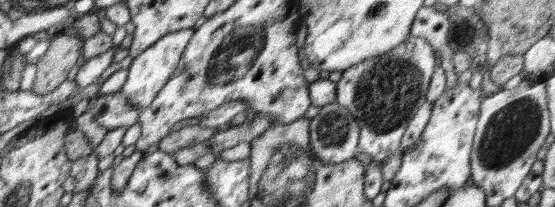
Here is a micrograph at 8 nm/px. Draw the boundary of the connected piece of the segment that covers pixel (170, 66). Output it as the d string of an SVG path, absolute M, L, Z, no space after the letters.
M190 28L174 31L172 34L166 34L164 38L161 38L152 47L149 47L146 51L142 51L142 54L133 59L128 69L128 77L126 77L126 81L122 85L122 89L120 89L126 96L128 104L142 110L146 109L154 101L154 98L158 95L158 91L174 75L176 65L178 65L180 58L182 58L184 49L186 49L194 31L194 28Z

